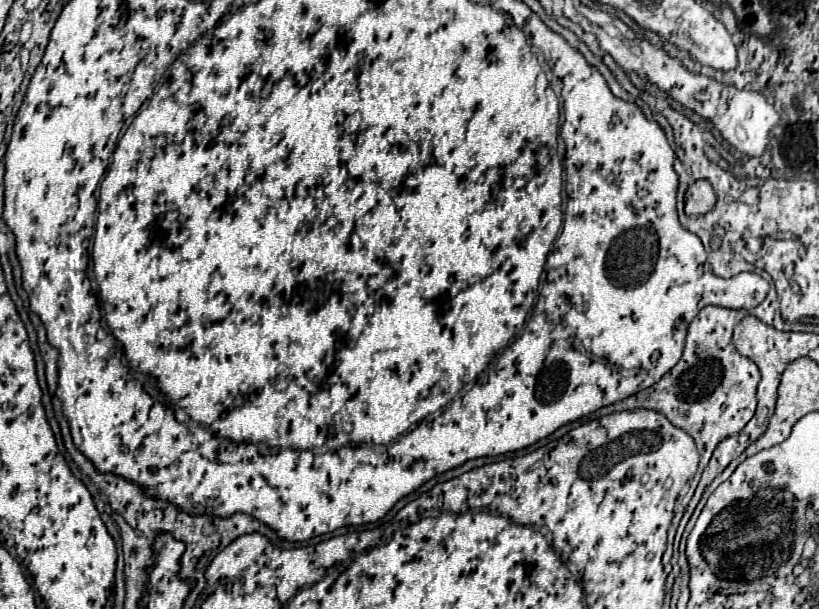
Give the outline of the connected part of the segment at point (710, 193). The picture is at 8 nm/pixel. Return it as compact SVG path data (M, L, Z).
M698 179L686 191L684 211L686 215L704 215L714 207L714 203L716 203L716 195L710 181Z

